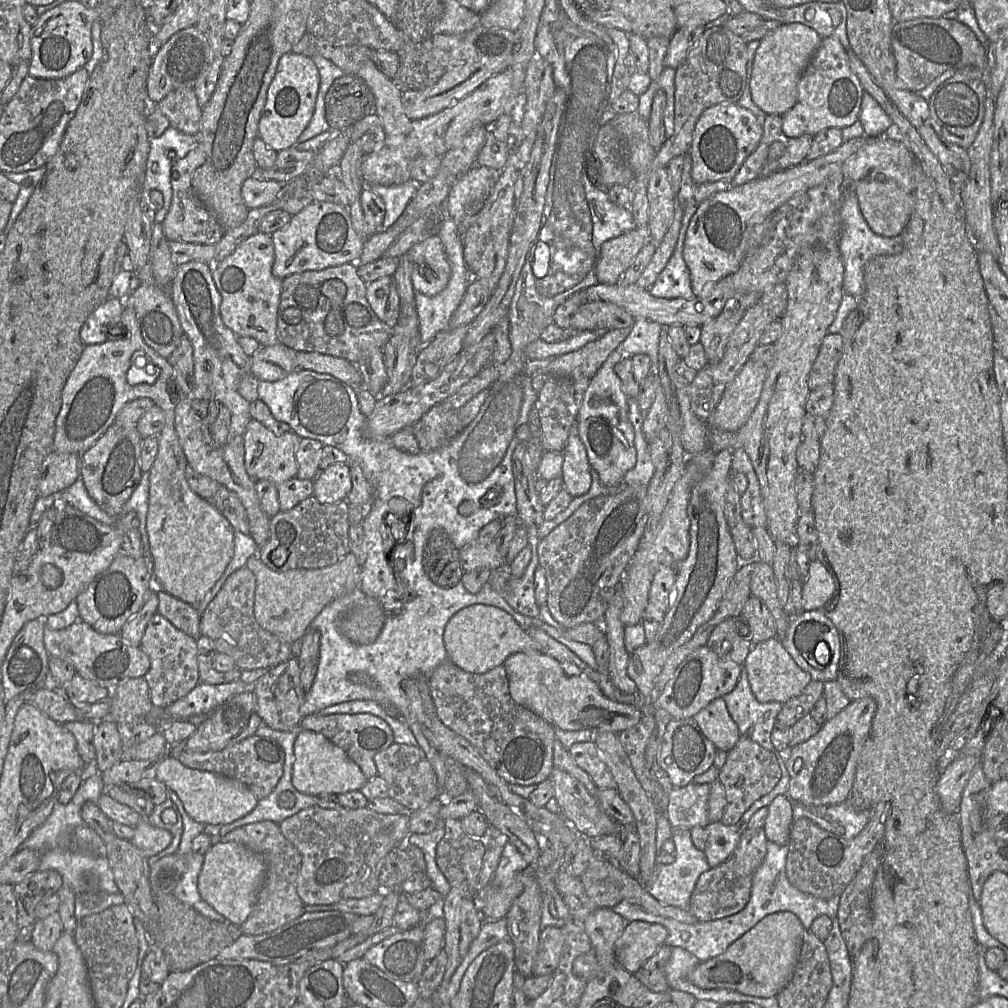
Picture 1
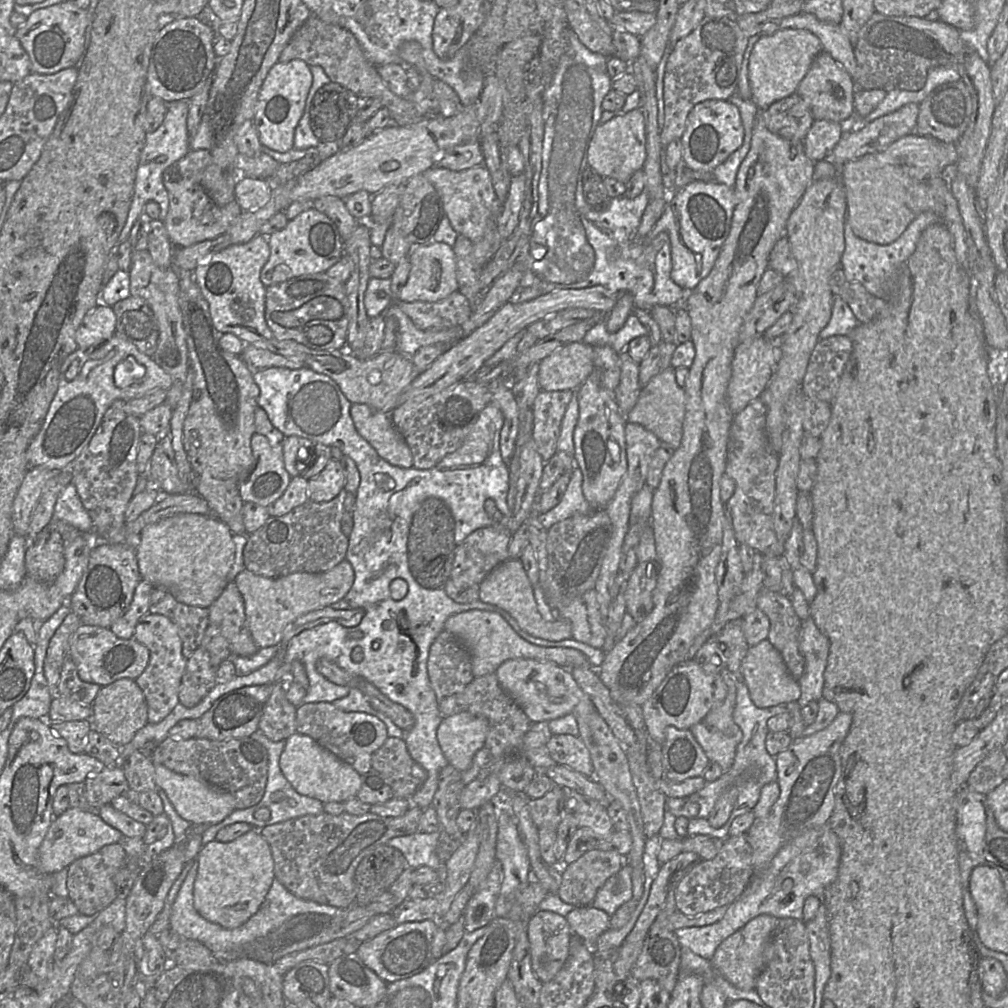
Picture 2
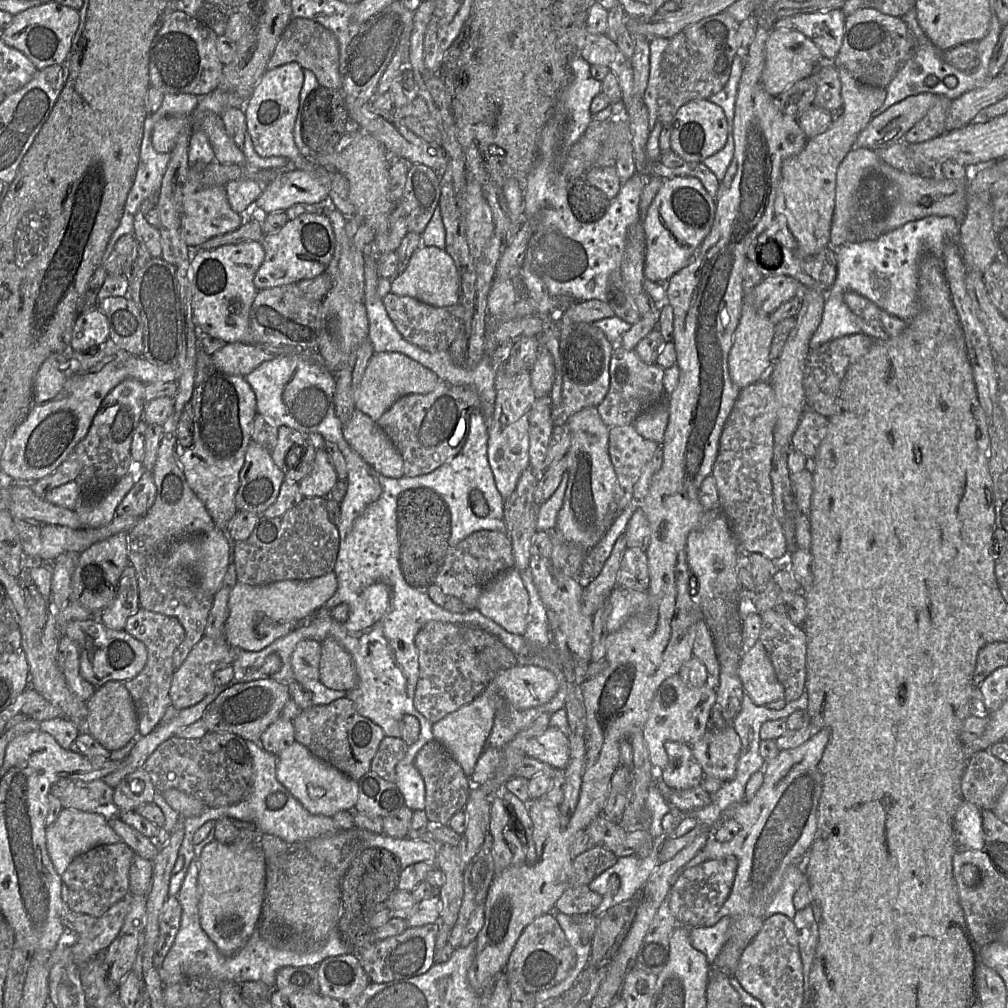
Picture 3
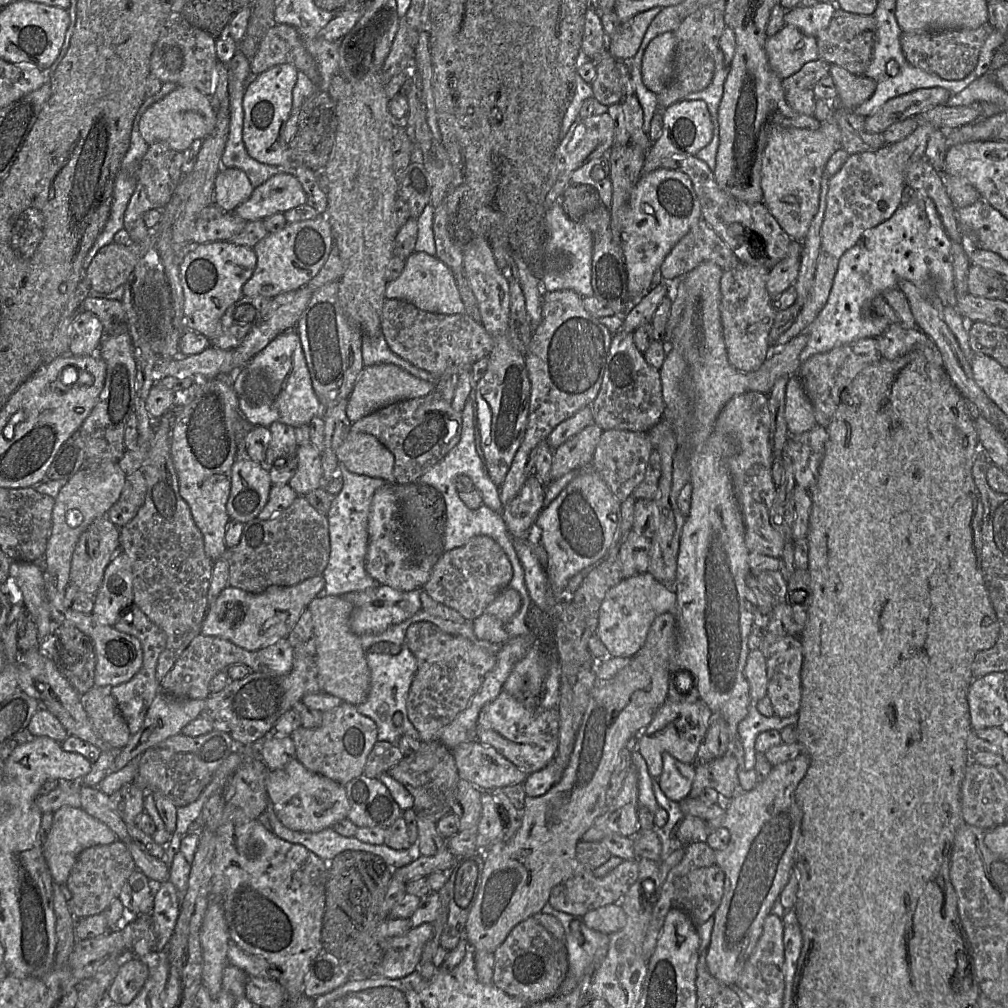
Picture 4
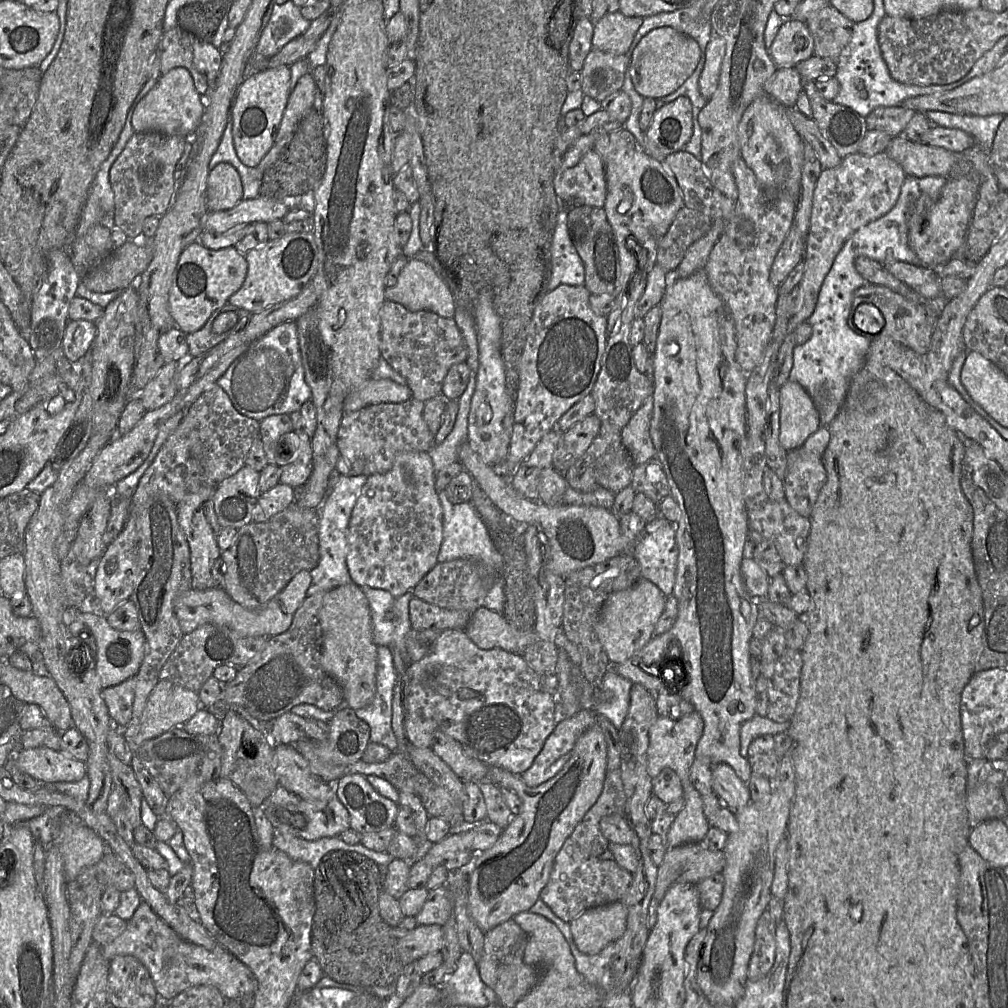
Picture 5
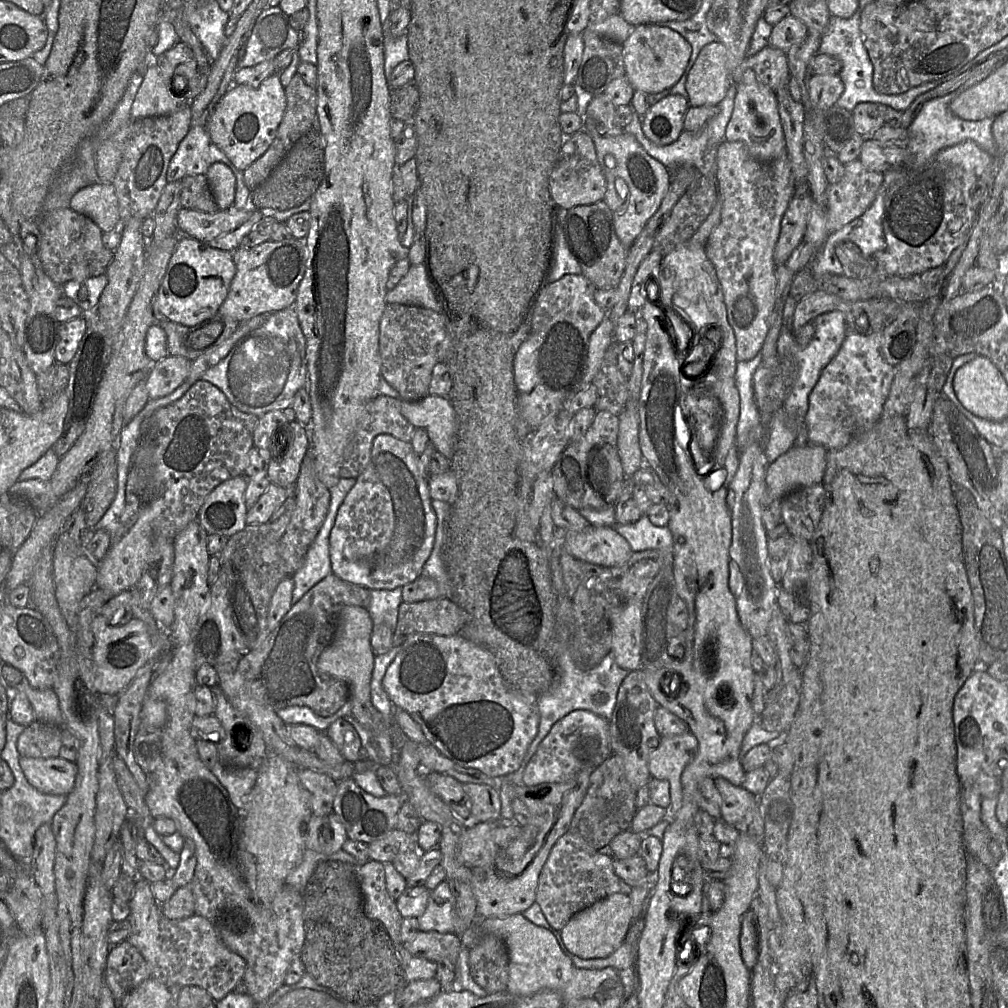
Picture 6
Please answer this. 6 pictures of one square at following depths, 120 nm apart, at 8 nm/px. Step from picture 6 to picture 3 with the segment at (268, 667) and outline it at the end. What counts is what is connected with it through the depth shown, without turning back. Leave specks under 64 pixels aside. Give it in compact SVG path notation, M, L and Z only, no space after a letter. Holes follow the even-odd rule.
M274 679L238 682L217 696L206 708L202 719L208 732L229 732L246 741L259 743L262 733L280 717L289 698L287 682L278 682Z

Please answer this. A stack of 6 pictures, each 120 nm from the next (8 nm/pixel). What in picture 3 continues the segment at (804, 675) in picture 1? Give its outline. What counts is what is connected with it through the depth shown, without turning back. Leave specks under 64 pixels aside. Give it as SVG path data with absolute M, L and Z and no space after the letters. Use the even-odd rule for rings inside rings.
M760 640L752 648L744 650L739 676L745 692L757 706L766 707L771 702L784 699L784 687L777 679L771 659Z

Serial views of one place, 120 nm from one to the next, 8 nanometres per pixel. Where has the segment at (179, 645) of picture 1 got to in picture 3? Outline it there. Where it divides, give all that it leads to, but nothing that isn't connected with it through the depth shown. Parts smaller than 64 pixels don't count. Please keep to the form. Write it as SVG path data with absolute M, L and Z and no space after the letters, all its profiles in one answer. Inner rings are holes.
M143 608L127 619L124 631L145 644L148 652L143 670L132 680L125 682L138 716L138 735L145 736L160 724L166 709L172 705L170 687L176 671L173 654L183 641L185 631L177 618Z

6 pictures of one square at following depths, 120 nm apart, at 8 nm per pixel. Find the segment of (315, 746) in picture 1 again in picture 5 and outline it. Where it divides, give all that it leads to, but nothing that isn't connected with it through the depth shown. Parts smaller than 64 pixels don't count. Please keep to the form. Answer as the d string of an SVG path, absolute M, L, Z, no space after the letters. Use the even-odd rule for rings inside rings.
M335 785L324 797L304 800L284 787L278 786L268 798L264 812L270 819L271 824L281 834L292 832L294 836L308 841L314 841L323 837L336 837L350 828L349 813L336 795Z

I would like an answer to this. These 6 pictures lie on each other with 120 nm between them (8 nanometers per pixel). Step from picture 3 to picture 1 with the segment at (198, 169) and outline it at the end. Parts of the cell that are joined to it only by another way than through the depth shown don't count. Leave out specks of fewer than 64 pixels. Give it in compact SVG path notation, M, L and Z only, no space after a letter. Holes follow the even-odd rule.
M198 142L184 158L176 161L172 167L172 202L166 218L162 222L164 234L168 241L216 246L225 233L219 221L198 197L191 183L194 171L204 161L205 152Z

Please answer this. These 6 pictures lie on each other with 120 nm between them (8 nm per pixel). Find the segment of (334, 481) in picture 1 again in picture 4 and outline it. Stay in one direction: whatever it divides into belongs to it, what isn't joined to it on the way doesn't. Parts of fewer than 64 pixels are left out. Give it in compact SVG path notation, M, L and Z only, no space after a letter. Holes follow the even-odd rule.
M310 443L299 445L294 459L297 461L297 467L288 485L298 496L320 488L323 473L321 452Z

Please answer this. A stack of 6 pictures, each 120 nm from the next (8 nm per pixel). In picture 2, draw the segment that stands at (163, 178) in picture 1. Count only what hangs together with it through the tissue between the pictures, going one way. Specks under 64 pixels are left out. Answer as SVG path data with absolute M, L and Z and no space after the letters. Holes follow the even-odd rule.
M175 100L167 103L167 112L160 127L151 133L146 133L146 142L141 152L137 168L133 198L128 217L119 236L117 245L128 240L130 232L144 212L144 207L149 201L155 201L160 205L159 220L164 221L169 210L169 195L163 182L163 174L171 165L184 158L191 150L191 136L187 130L187 117L189 112L189 100Z

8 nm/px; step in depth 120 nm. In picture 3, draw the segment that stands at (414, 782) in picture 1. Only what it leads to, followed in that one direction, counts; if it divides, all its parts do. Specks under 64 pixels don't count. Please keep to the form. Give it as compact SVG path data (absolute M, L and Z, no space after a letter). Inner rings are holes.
M384 737L372 759L370 771L395 783L396 766L405 757L408 747L401 738Z

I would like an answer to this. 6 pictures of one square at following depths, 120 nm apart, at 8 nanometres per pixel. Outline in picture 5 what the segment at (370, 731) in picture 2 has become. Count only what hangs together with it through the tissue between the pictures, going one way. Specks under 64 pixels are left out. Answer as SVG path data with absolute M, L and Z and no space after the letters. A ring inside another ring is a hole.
M350 708L336 713L328 722L329 734L323 741L311 740L307 737L298 740L294 747L306 759L311 771L328 784L335 784L346 775L346 767L361 760L370 743L370 727L359 719Z

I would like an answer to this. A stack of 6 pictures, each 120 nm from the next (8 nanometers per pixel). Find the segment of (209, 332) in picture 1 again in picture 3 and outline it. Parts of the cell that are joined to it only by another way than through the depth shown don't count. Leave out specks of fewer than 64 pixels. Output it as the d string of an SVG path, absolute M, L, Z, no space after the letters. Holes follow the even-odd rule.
M196 327L196 375L191 399L179 418L175 453L187 483L204 503L215 527L228 532L237 512L235 495L257 414L256 396L245 377L224 373L216 367L201 346L201 336Z

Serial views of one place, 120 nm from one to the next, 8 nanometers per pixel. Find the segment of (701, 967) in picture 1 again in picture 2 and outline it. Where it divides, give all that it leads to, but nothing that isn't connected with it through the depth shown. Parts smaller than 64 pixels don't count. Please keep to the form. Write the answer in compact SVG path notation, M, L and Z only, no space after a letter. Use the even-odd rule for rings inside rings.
M768 914L760 915L724 940L710 959L712 967L733 986L750 991L754 990L757 978L763 968L764 947L769 941L778 918Z

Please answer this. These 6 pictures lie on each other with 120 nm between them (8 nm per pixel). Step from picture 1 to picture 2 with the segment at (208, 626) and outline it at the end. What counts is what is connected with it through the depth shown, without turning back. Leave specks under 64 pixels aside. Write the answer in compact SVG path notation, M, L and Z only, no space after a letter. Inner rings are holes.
M234 581L227 584L208 611L209 624L220 629L231 655L251 656L260 649L248 628L244 600Z

